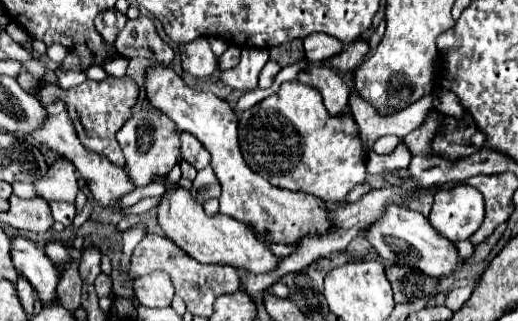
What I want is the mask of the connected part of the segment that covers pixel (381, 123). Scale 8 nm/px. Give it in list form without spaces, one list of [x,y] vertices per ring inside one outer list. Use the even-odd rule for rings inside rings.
[[[353,89],[349,95],[349,107],[359,125],[359,135],[363,143],[367,145],[367,149],[371,149],[375,139],[383,135],[397,135],[403,139],[413,129],[421,127],[427,109],[433,107],[433,101],[429,95],[426,95],[399,113],[377,115],[377,109],[373,109],[371,103],[365,103],[365,99],[361,99],[359,93]]]

